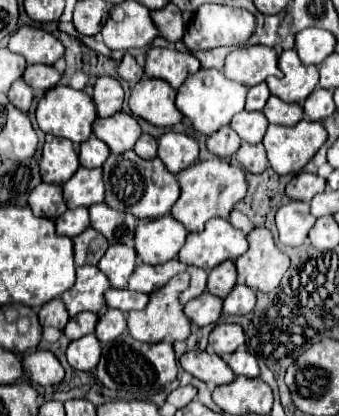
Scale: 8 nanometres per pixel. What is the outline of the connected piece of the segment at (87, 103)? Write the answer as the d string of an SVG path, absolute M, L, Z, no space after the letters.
M56 85L50 91L46 91L46 95L38 101L38 107L36 107L38 127L48 135L64 137L64 139L70 139L72 143L84 143L90 137L94 119L96 119L96 107L92 97L84 91L64 87L64 85Z

